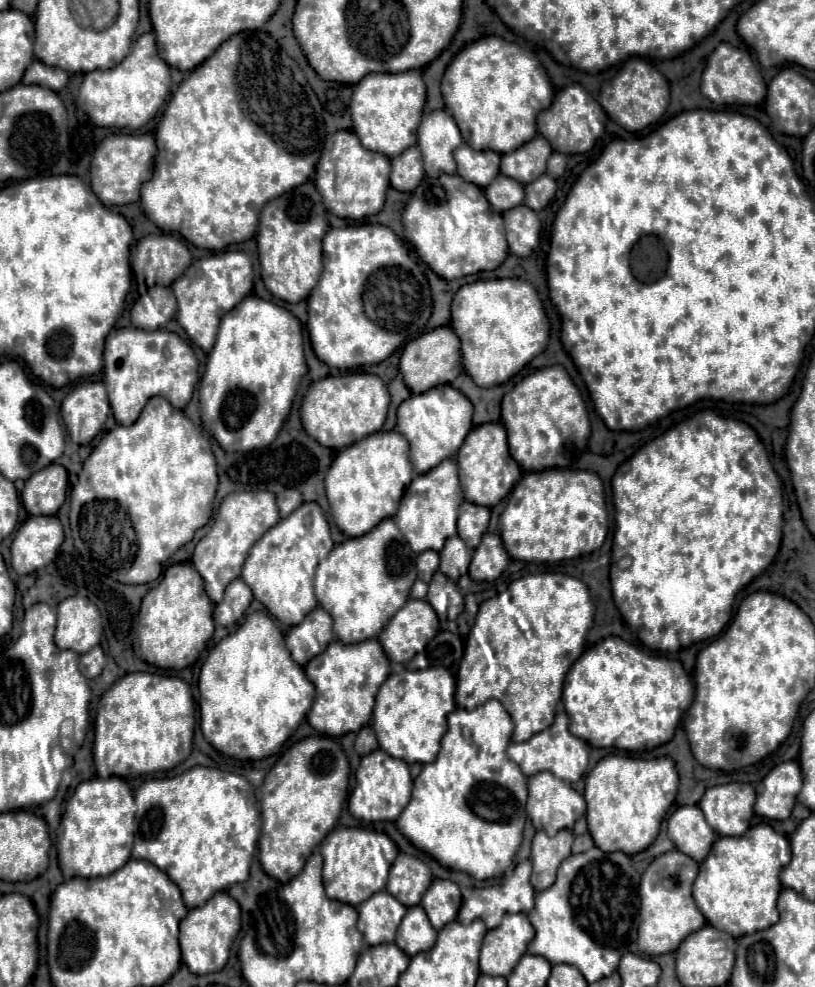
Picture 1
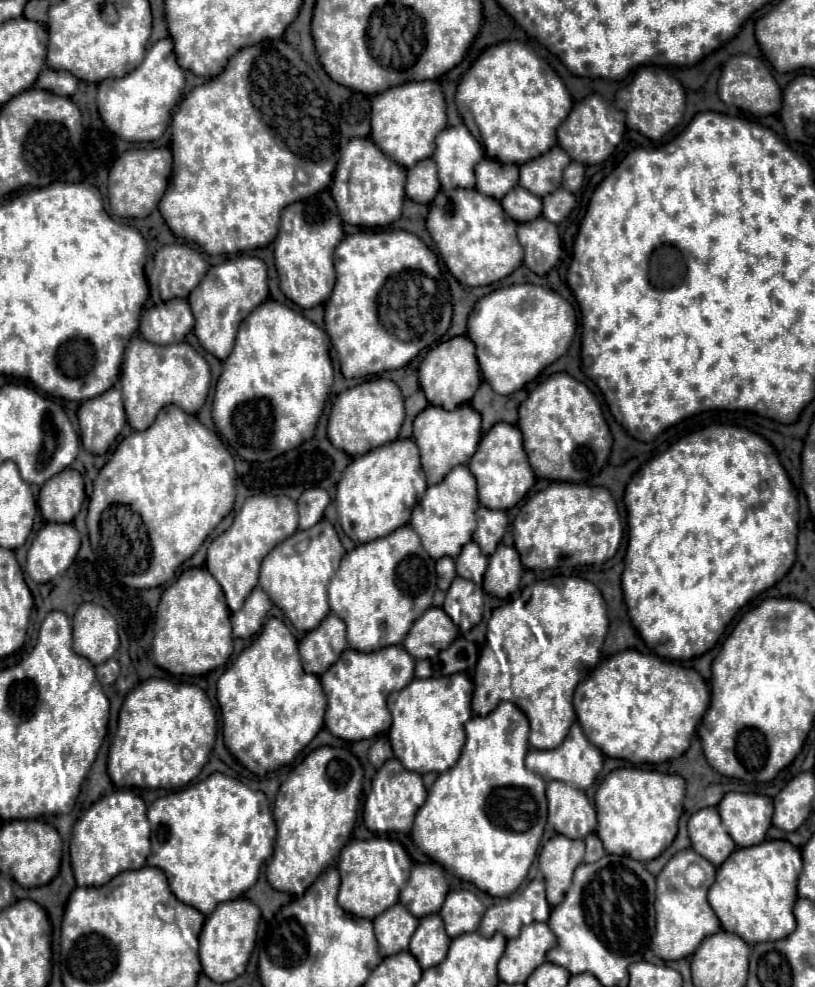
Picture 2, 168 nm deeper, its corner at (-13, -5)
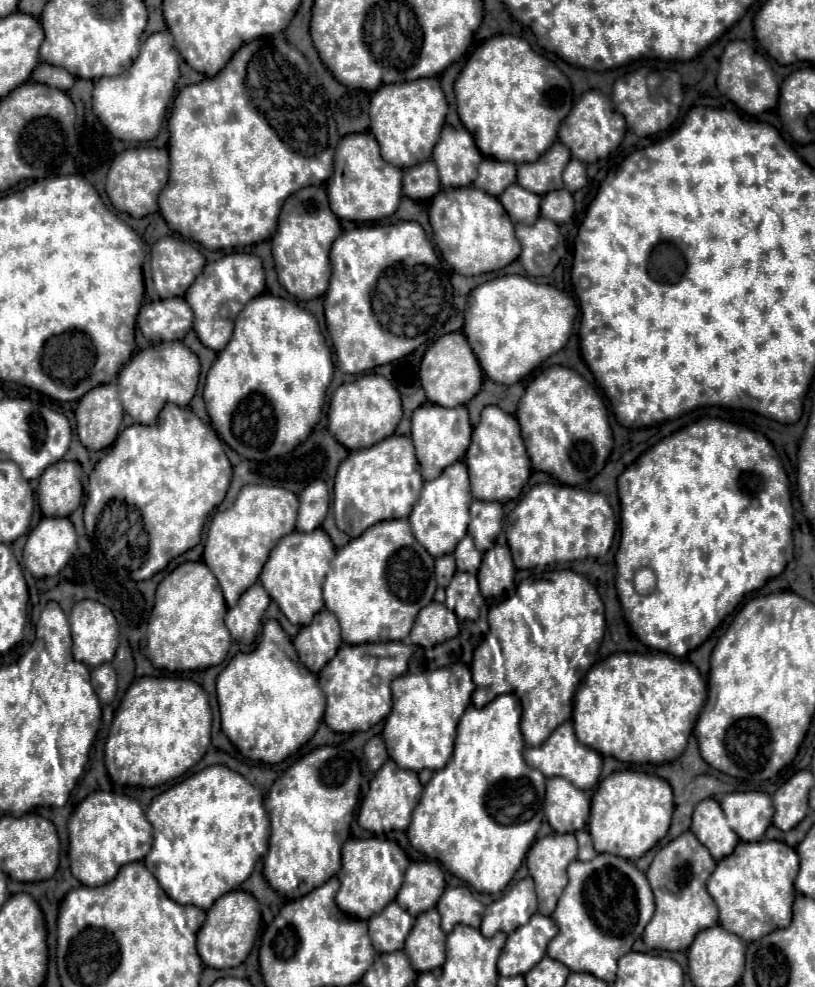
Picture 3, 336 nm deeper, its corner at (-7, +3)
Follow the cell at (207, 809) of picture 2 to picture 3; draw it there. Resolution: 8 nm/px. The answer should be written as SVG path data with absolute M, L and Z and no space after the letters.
M208 766L204 768L202 772L198 774L192 774L190 778L178 782L176 786L172 786L170 790L162 792L160 796L156 796L150 806L148 806L148 812L146 812L146 818L148 822L154 826L154 844L152 844L152 850L148 852L148 856L144 858L144 864L146 868L156 876L156 880L160 882L160 886L164 888L164 892L168 892L168 896L172 900L176 900L178 904L192 904L192 906L198 906L202 910L208 910L220 896L224 896L226 892L238 888L254 870L254 864L258 858L264 856L264 852L268 850L268 836L270 836L270 820L268 820L268 814L264 810L264 804L262 804L262 794L244 778L240 776L238 772L226 768L226 766Z

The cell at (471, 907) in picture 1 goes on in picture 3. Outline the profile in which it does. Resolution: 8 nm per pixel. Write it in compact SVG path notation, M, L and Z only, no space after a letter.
M528 876L510 888L504 890L504 894L494 900L484 914L480 932L490 938L496 932L510 934L516 928L524 926L532 914L536 914L536 892L534 892L534 880Z

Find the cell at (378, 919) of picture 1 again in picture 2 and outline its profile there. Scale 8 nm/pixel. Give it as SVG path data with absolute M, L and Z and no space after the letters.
M400 902L390 906L386 912L374 918L374 934L382 956L392 956L394 952L408 950L410 936L418 928L418 918L410 914Z

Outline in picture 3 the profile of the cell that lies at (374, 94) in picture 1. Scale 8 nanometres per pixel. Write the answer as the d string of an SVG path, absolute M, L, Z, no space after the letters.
M424 78L402 84L386 84L376 90L370 100L370 132L380 144L380 154L388 164L398 168L410 168L432 156L432 148L440 138L448 104L440 88L438 78Z

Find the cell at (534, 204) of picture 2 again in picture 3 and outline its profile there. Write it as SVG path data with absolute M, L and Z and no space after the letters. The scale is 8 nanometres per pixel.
M512 184L512 188L508 188L504 196L500 196L500 202L504 204L512 222L534 224L540 216L542 198L534 192L528 192L526 188L520 188L518 184Z

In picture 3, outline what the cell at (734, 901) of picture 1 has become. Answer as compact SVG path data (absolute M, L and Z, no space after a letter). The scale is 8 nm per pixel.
M778 840L740 842L730 856L718 862L708 880L708 892L720 912L720 926L728 928L728 932L736 932L744 942L786 928L792 920L796 874L798 854L788 844Z

